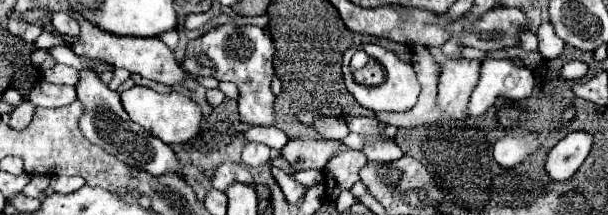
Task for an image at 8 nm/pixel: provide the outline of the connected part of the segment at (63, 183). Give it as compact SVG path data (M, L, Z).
M51 177L49 187L55 193L75 193L85 185L85 179L81 177Z

